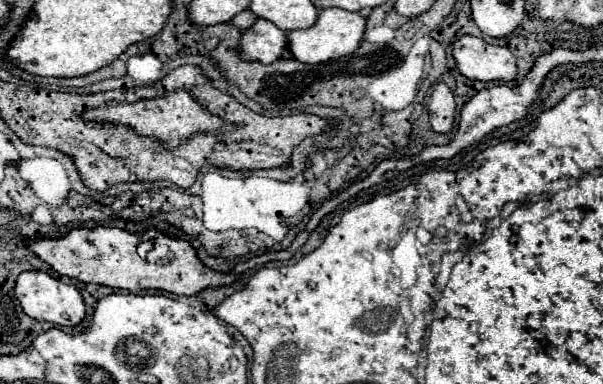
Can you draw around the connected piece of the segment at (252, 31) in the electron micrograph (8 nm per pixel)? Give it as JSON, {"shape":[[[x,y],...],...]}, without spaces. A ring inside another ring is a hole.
{"shape":[[[259,18],[249,30],[241,32],[237,54],[241,56],[241,60],[271,64],[273,60],[281,58],[285,46],[285,32],[281,32],[273,22]]]}

